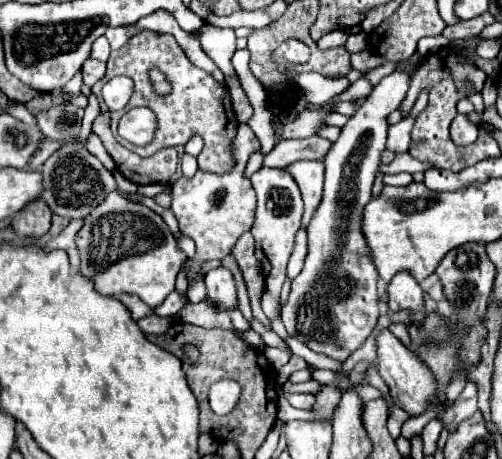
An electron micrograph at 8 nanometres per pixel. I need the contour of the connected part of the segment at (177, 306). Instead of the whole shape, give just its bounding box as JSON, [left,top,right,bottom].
[154,291,188,317]

